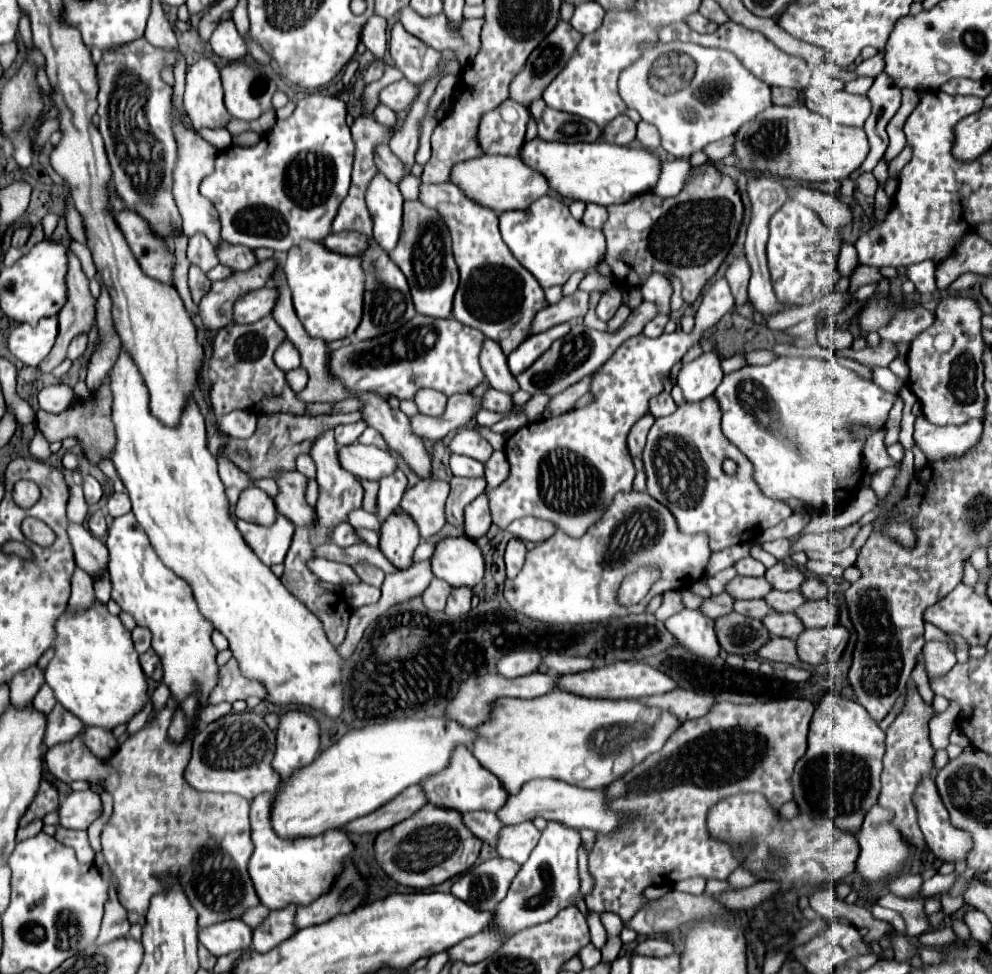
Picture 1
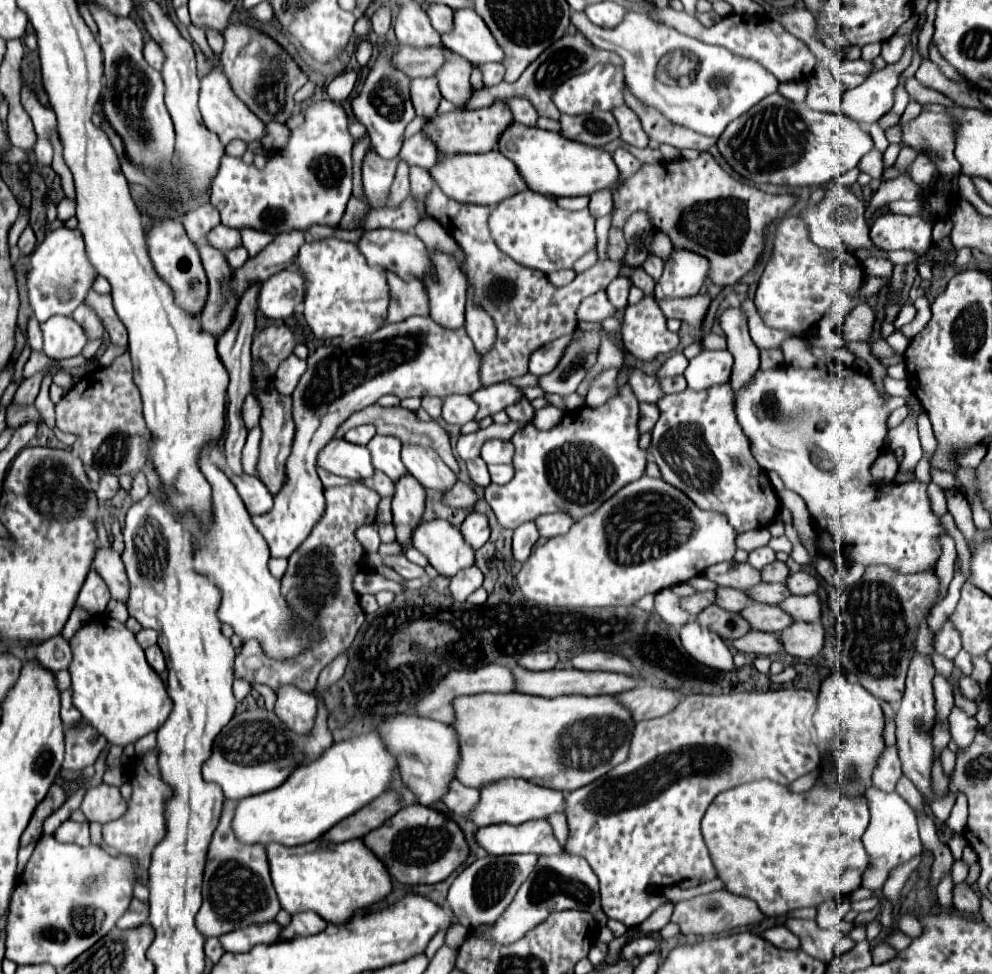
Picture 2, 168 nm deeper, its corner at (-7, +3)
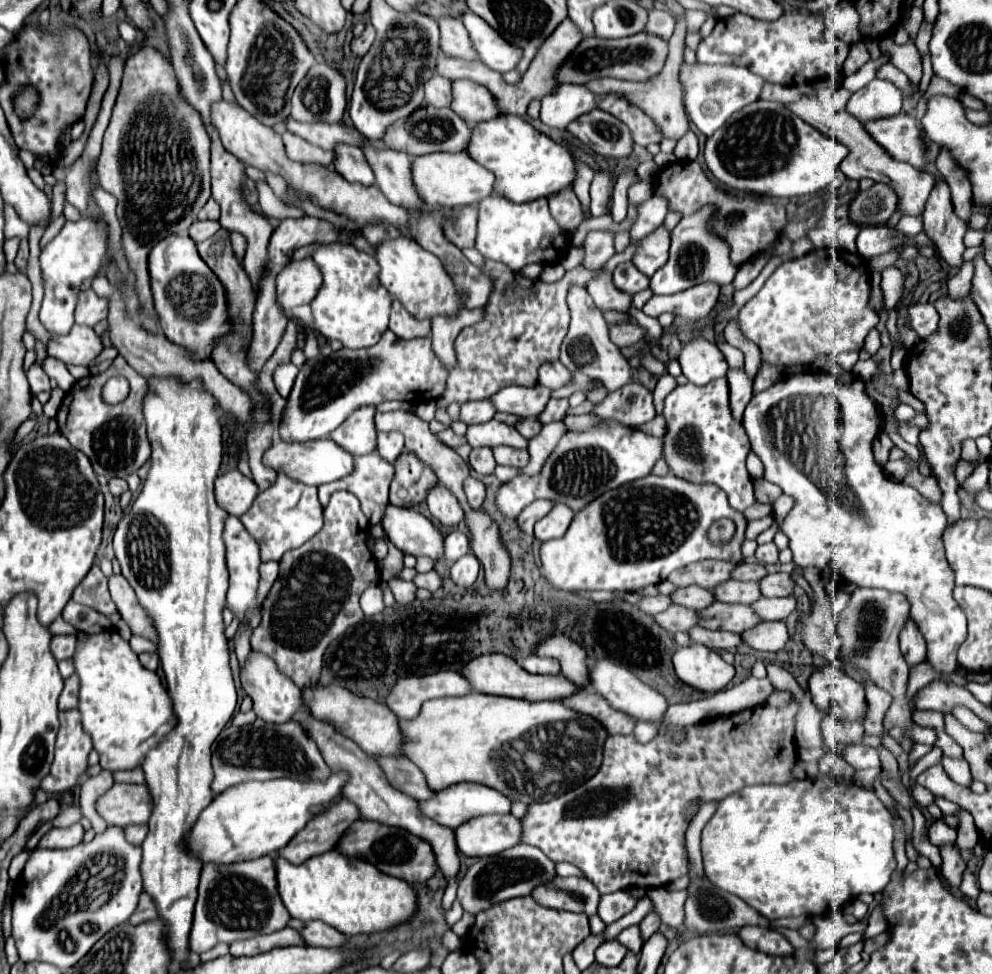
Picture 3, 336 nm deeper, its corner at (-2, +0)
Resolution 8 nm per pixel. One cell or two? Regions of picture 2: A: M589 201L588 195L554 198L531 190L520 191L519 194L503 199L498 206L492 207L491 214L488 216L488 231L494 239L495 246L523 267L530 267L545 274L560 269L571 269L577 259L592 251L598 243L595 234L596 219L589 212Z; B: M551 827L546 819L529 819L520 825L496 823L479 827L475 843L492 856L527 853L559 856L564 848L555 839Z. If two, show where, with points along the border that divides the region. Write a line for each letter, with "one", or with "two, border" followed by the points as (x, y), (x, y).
A: two, border (555, 198), (555, 202), (567, 210), (587, 208)
B: one

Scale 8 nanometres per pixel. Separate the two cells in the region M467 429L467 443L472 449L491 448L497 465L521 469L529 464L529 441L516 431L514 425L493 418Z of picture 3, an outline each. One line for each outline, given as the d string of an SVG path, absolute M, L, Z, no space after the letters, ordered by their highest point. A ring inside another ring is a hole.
M490 419L481 424L468 426L467 443L473 448L494 448L495 446L510 446L514 449L527 449L528 440L522 437L514 425Z
M495 446L491 448L491 450L497 465L521 469L529 464L527 449L514 449L510 446Z

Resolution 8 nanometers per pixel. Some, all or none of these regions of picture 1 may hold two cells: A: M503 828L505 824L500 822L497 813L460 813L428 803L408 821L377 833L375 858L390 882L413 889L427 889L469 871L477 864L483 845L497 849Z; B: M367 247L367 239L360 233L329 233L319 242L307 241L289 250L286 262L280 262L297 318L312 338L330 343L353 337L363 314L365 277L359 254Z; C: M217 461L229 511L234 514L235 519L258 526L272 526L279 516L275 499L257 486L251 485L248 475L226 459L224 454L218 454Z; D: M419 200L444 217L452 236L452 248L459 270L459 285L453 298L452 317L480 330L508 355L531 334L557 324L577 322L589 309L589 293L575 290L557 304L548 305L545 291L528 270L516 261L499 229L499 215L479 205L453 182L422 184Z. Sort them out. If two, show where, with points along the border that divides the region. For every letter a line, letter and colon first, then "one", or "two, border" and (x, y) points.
A: two, border (462, 813), (463, 823), (484, 844)
B: two, border (321, 241), (331, 251), (358, 256)
C: two, border (250, 484), (239, 495), (233, 512)
D: two, border (547, 305), (542, 307), (531, 319), (528, 327), (529, 334)

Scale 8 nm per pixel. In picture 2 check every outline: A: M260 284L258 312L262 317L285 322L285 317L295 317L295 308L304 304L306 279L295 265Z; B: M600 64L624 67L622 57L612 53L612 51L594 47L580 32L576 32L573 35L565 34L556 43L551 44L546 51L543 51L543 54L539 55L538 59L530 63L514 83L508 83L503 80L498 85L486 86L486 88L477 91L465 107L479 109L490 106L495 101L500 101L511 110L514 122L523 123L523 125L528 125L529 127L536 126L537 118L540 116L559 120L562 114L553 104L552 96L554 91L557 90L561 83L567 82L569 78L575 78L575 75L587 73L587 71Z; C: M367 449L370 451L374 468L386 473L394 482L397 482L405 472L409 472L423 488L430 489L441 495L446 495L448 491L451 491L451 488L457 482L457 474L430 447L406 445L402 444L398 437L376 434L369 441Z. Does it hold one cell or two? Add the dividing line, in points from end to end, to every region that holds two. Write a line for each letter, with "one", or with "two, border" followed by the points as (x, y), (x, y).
A: one
B: two, border (498, 100), (511, 95), (524, 96), (540, 115)
C: two, border (402, 444), (400, 459), (407, 471)

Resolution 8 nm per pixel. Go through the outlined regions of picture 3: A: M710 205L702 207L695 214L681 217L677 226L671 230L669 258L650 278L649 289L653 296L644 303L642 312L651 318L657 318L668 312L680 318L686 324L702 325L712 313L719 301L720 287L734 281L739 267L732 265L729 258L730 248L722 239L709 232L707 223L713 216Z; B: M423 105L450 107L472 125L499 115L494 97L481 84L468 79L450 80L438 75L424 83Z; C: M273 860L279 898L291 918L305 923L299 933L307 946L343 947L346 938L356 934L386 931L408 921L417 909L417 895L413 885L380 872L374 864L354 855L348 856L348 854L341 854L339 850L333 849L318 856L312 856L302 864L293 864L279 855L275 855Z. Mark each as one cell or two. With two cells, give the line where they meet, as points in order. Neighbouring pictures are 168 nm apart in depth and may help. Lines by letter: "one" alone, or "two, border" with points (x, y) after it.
A: two, border (720, 286), (714, 281), (705, 281), (675, 293), (653, 295)
B: two, border (453, 80), (450, 83), (449, 106)
C: two, border (305, 923), (311, 919), (319, 919), (328, 923), (346, 937)

